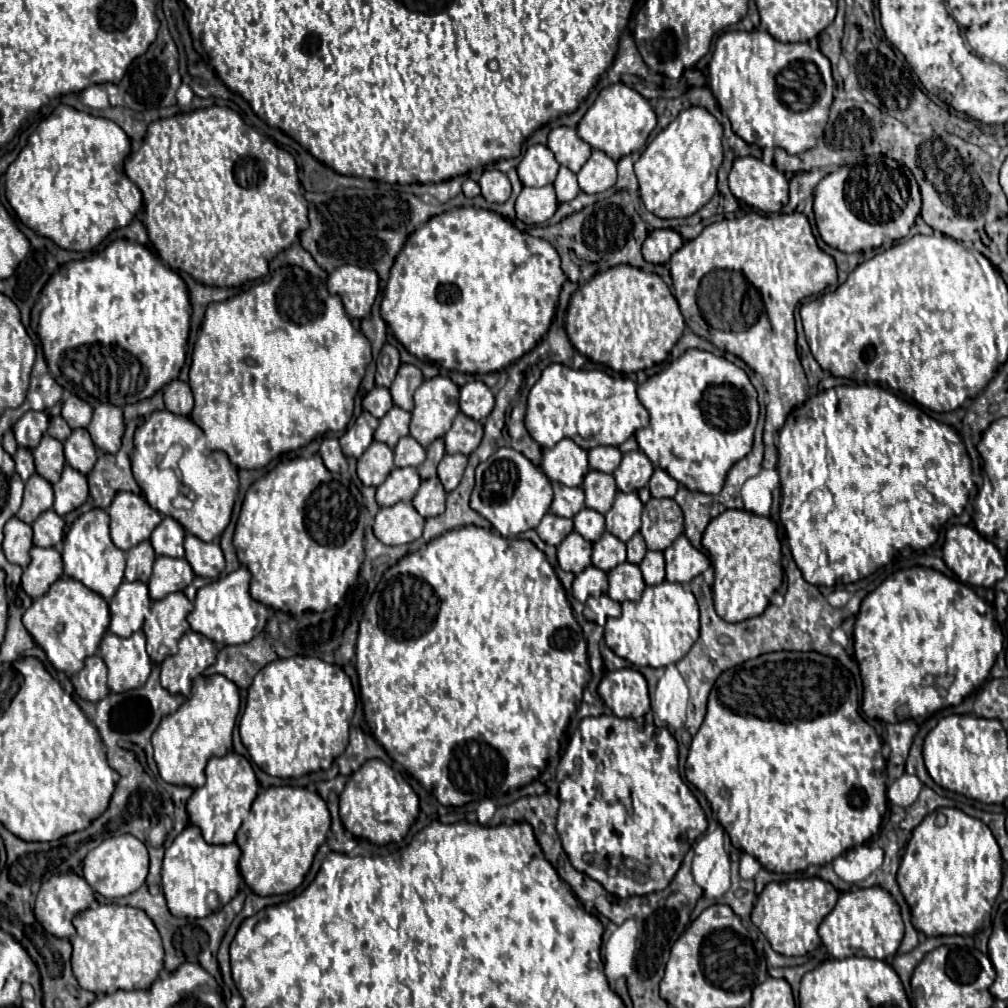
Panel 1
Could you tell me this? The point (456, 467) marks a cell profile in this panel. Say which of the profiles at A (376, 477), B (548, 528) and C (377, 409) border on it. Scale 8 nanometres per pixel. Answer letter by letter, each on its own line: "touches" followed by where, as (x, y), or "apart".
A: apart
B: apart
C: apart

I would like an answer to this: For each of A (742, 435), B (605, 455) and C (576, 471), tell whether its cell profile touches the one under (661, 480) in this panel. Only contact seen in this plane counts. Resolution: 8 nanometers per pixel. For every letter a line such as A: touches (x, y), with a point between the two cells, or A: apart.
A: touches (669, 475)
B: apart
C: apart

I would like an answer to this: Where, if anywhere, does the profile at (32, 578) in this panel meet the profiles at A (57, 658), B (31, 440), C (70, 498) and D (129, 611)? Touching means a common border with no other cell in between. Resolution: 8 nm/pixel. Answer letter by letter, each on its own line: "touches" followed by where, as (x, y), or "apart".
A: touches (48, 587)
B: apart
C: apart
D: apart

